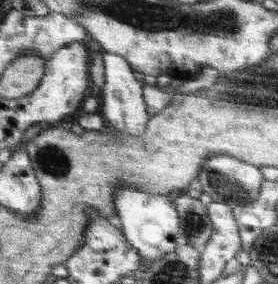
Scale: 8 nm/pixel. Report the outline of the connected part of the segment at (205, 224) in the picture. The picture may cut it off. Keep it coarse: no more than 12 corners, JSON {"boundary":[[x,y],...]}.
{"boundary":[[177,193],[184,244],[202,252],[213,231],[207,205]]}

